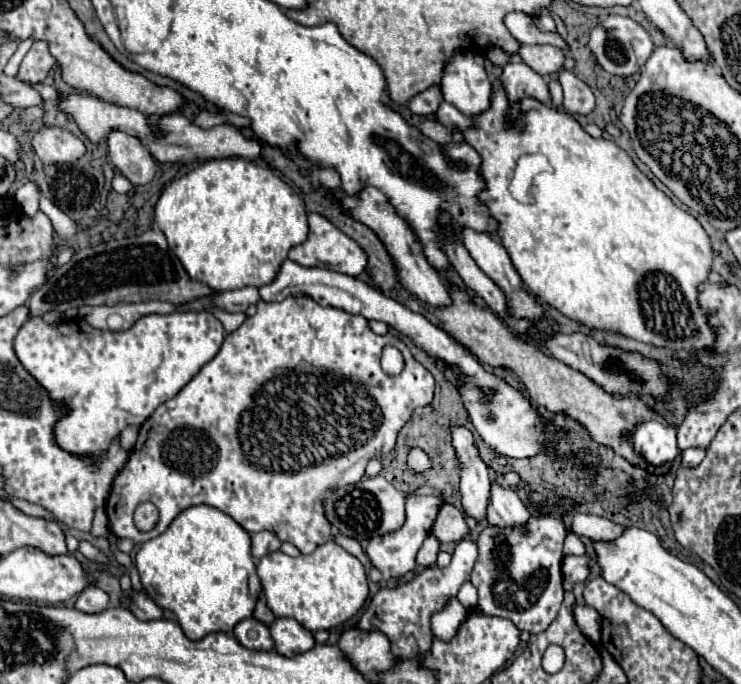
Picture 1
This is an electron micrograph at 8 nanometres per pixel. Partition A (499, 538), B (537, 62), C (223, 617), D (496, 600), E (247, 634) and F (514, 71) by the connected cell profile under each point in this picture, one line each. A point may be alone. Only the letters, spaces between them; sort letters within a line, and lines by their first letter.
A D
B
C
E
F

